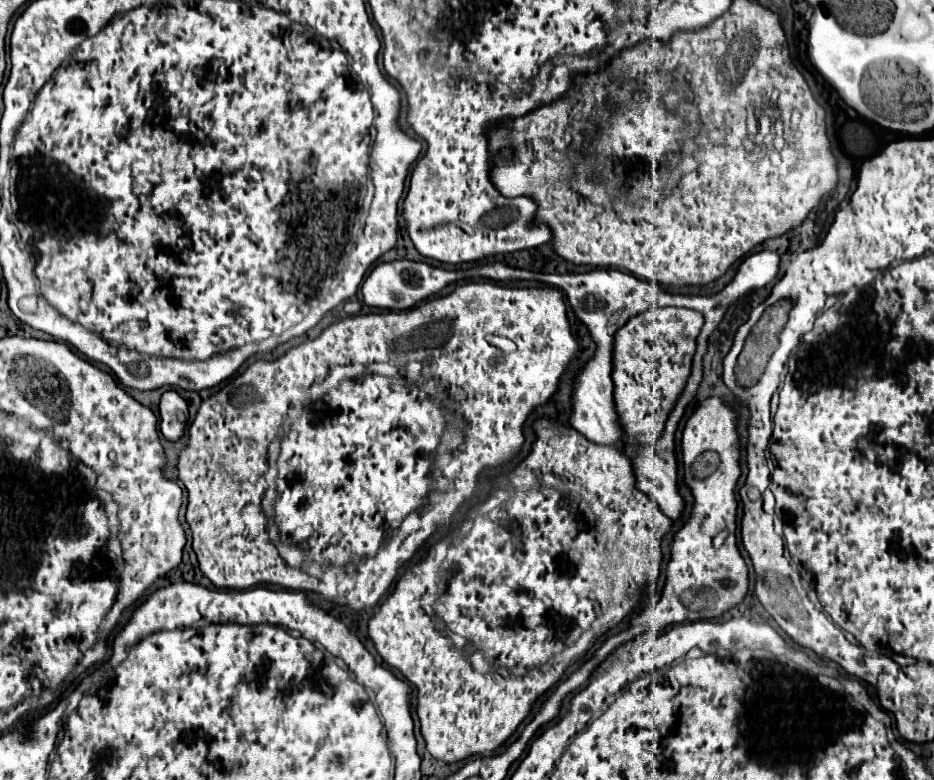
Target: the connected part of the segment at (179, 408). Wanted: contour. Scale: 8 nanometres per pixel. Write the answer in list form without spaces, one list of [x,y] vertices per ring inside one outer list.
[[[168,390],[160,398],[160,432],[168,440],[178,440],[184,434],[188,422],[188,404],[174,390]]]

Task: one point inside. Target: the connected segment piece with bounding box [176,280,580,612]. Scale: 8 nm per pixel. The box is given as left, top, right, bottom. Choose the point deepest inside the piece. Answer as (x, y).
(355, 464)

